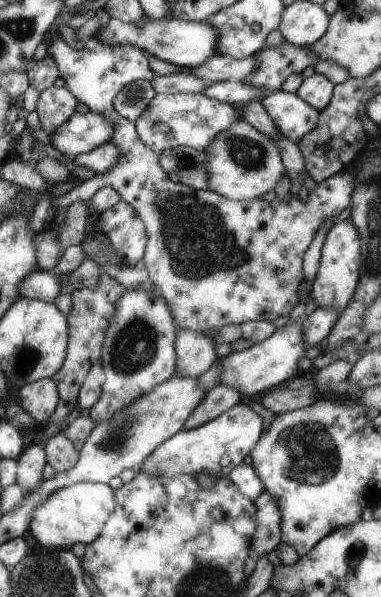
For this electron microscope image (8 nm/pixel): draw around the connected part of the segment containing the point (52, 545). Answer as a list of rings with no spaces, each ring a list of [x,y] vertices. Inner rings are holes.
[[[78,482],[52,492],[42,504],[30,512],[28,532],[47,549],[71,549],[78,542],[89,544],[102,532],[104,522],[116,508],[114,490],[109,484]]]

